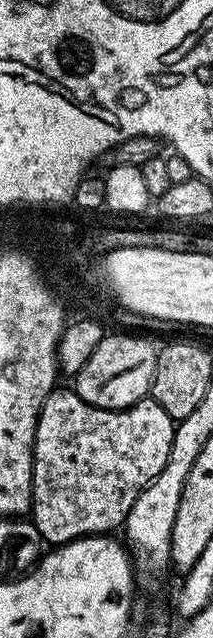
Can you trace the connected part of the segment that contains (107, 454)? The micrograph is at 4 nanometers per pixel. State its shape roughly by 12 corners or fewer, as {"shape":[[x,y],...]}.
{"shape":[[156,401],[39,412],[30,520],[48,546],[124,524],[165,467]]}

